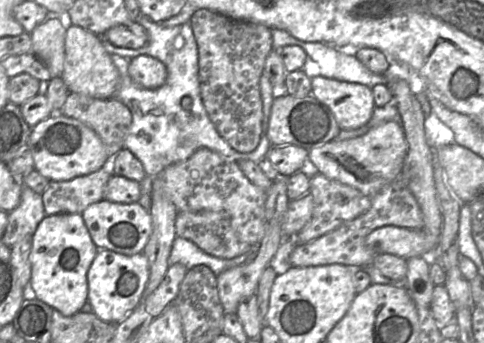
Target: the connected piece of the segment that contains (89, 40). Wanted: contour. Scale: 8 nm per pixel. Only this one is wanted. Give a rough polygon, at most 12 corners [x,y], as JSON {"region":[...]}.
{"region":[[67,28],[61,79],[69,93],[115,96],[121,75],[101,37]]}

